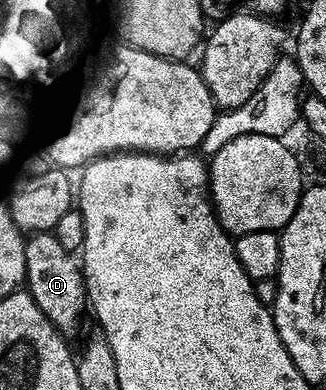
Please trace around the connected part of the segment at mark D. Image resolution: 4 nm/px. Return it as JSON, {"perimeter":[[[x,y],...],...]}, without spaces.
{"perimeter":[[[37,232],[26,240],[25,287],[30,296],[40,306],[40,310],[58,327],[59,332],[71,334],[82,324],[82,315],[88,312],[86,277],[75,253],[60,246],[54,232]]]}

